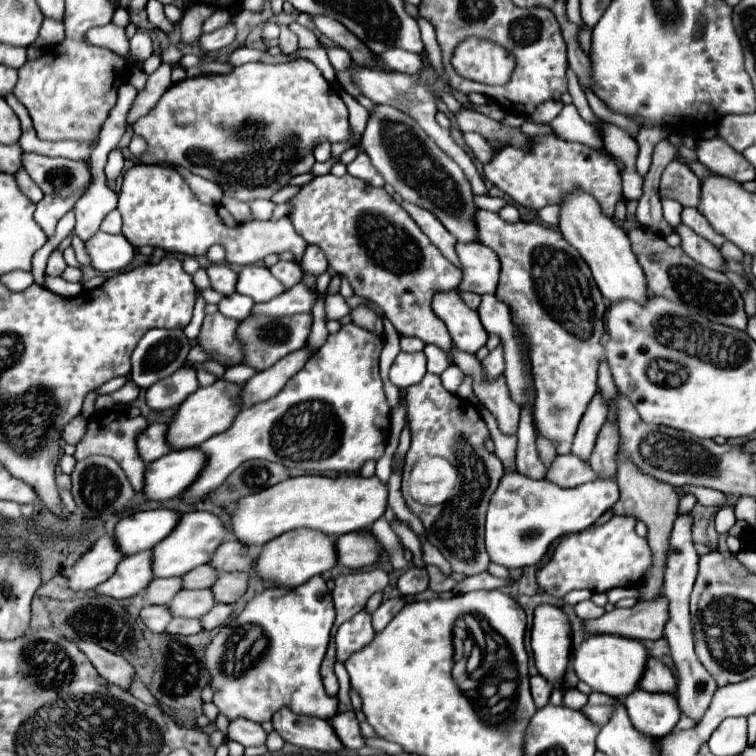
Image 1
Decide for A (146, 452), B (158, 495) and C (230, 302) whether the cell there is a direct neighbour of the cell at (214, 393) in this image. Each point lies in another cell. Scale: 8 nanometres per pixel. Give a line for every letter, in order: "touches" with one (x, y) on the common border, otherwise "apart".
A: touches (166, 439)
B: touches (185, 448)
C: apart

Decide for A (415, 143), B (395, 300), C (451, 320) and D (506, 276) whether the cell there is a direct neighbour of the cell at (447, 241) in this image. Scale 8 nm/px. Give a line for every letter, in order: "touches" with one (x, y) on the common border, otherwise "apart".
A: touches (434, 216)
B: touches (428, 238)
C: apart
D: apart

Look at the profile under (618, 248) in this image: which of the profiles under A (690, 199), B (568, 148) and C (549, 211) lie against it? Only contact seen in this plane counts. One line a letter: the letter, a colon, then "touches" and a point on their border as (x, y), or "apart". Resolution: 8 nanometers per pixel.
A: apart
B: touches (589, 195)
C: touches (559, 215)

